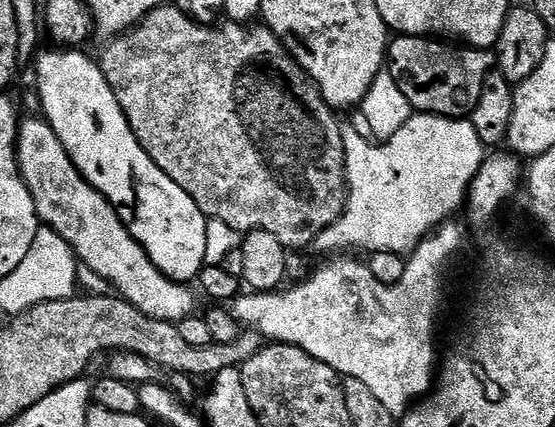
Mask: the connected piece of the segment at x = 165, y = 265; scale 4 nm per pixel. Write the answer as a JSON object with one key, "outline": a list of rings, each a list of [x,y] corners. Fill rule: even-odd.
{"outline":[[[81,50],[42,51],[36,57],[37,92],[41,95],[43,119],[55,130],[63,150],[71,158],[73,165],[79,170],[88,184],[117,211],[117,217],[125,223],[129,232],[137,239],[139,246],[149,256],[153,265],[169,280],[178,282],[196,281],[205,267],[207,254],[207,226],[209,220],[195,206],[193,199],[183,190],[183,186],[175,186],[155,162],[139,146],[119,102],[115,98],[115,90],[107,86],[107,78],[103,74],[100,63],[89,56],[84,56]]]}

